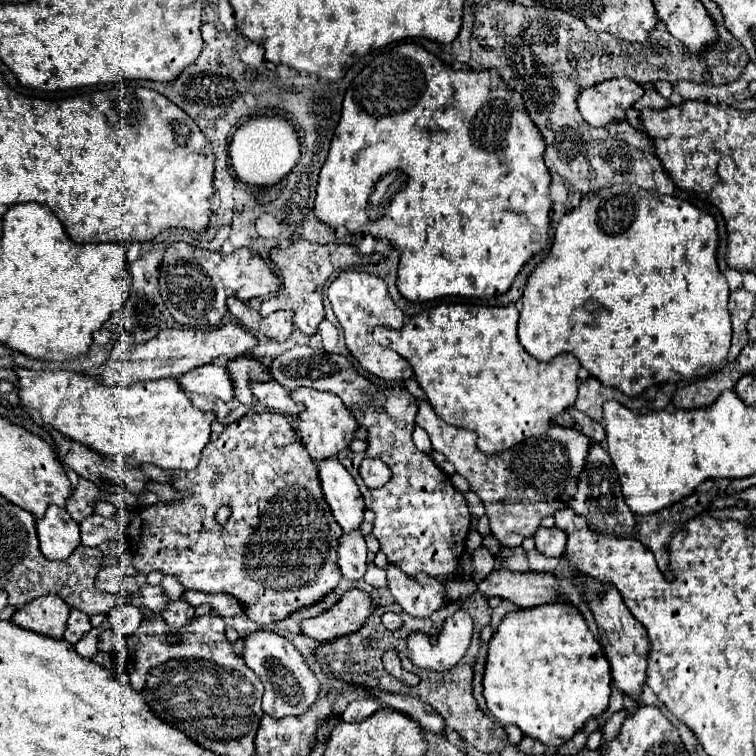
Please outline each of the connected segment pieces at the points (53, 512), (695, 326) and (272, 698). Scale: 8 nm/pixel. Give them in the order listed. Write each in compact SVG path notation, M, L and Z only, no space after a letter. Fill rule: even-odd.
M59 506L47 508L45 516L37 520L37 536L41 544L39 548L49 560L63 560L81 544L79 524Z
M617 184L609 188L601 188L597 192L589 192L581 198L581 204L567 212L555 232L553 246L549 254L535 266L531 276L525 282L523 288L523 308L519 318L519 340L521 346L537 360L551 360L561 352L571 352L579 358L581 366L601 380L607 386L615 386L623 390L627 396L639 396L645 388L661 382L679 382L679 380L691 380L691 378L706 377L713 368L718 371L726 363L727 352L731 346L731 318L727 310L729 300L729 288L727 280L721 274L717 266L717 246L719 246L719 232L717 232L717 220L707 210L701 210L693 206L687 200L679 200L675 196L663 196L655 190L643 190L633 184Z
M255 630L251 634L243 636L245 648L243 648L243 660L245 664L259 676L259 680L265 686L263 694L263 712L273 718L283 716L297 716L309 710L309 706L315 702L319 692L319 682L305 664L303 656L297 652L297 648L283 638L281 634L273 630Z

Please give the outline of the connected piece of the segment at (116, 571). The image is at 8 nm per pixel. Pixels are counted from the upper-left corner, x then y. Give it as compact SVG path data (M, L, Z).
M117 562L113 566L105 566L99 570L97 574L97 580L95 580L95 586L101 591L109 592L110 594L115 594L119 592L119 580L123 578L123 566Z

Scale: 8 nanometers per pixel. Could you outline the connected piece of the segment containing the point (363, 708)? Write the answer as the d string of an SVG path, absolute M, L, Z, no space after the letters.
M355 700L351 702L345 712L343 712L343 720L345 722L361 722L365 720L367 716L371 716L375 710L379 710L379 706L373 702L373 700Z

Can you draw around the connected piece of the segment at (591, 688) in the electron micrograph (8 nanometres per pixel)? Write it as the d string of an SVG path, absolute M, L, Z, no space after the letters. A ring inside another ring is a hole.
M551 602L533 608L515 608L503 616L499 628L487 644L483 674L483 698L489 712L501 726L515 724L525 736L541 740L549 748L559 748L585 724L587 718L601 716L609 704L611 666L587 628L581 612L567 602Z

